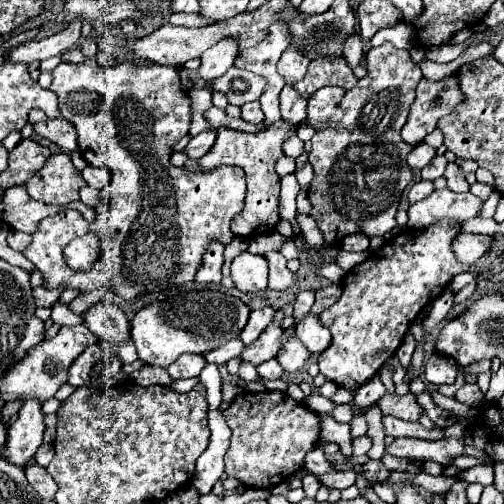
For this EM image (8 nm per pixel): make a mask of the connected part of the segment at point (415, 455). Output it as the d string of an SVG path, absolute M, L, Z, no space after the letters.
M460 423L452 425L448 429L448 435L452 435L452 439L444 441L422 441L400 437L386 447L386 453L414 461L434 461L442 467L448 467L456 457L464 455L464 443L460 443L460 435L464 435L464 425Z

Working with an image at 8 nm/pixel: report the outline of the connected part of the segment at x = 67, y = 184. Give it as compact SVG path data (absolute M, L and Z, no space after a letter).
M54 153L44 167L26 183L26 191L32 199L46 205L68 205L78 201L78 191L86 185L80 171L72 165L68 153Z

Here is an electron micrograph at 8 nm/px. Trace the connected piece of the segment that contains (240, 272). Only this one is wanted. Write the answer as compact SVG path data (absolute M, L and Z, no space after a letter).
M240 253L230 263L230 277L242 293L262 291L268 285L268 261L262 255Z

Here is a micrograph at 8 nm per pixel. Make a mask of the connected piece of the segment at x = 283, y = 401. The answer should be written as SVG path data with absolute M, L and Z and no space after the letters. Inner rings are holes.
M240 393L224 411L224 419L232 429L232 443L226 451L226 475L236 477L242 485L252 489L268 489L286 481L304 467L304 455L320 439L318 415L302 401L286 393ZM252 415L252 419L248 417Z

